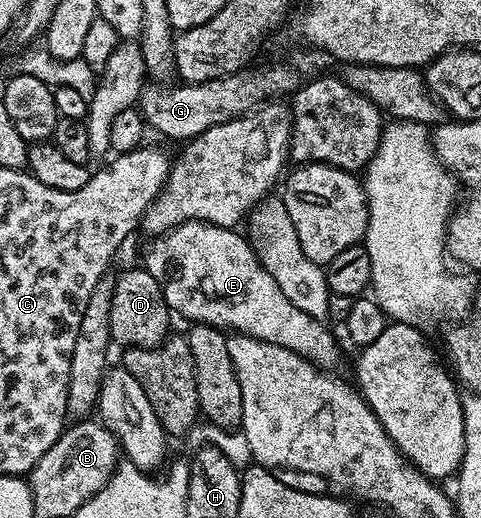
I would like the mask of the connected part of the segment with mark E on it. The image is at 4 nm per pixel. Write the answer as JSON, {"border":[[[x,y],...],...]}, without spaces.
{"border":[[[184,223],[164,237],[157,237],[145,251],[143,266],[146,271],[159,281],[159,289],[163,289],[163,297],[167,301],[170,312],[190,319],[190,324],[206,323],[209,327],[220,327],[241,335],[250,335],[259,341],[267,341],[275,345],[283,345],[305,359],[317,364],[322,369],[333,369],[337,363],[337,339],[324,326],[322,320],[307,317],[303,309],[295,309],[291,301],[275,285],[275,277],[267,273],[257,255],[253,252],[250,240],[240,230],[232,227],[216,227],[213,223]]]}

